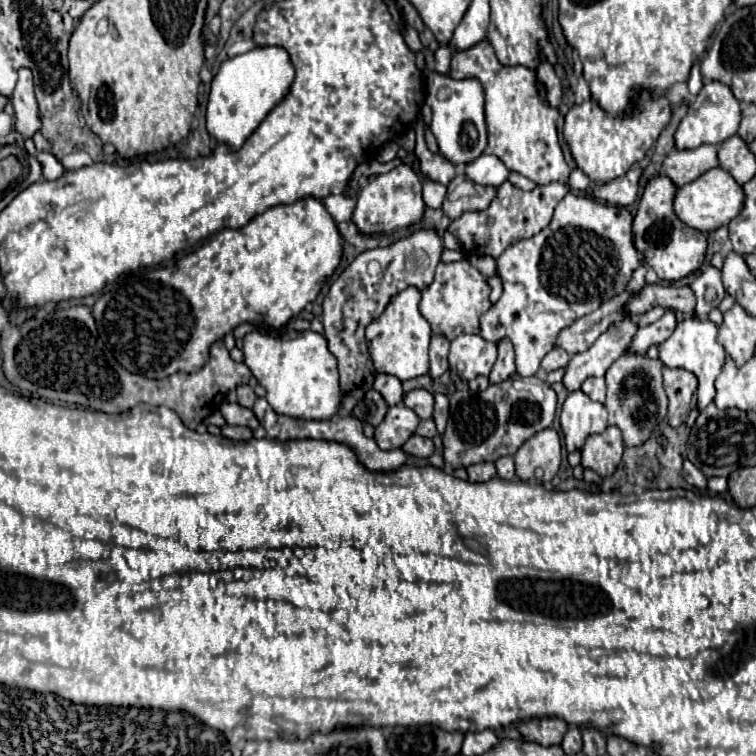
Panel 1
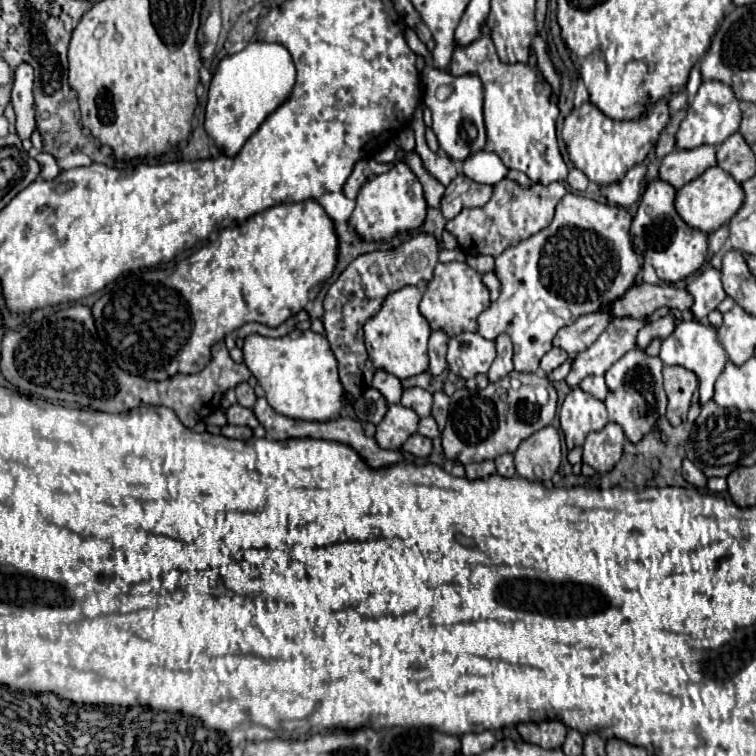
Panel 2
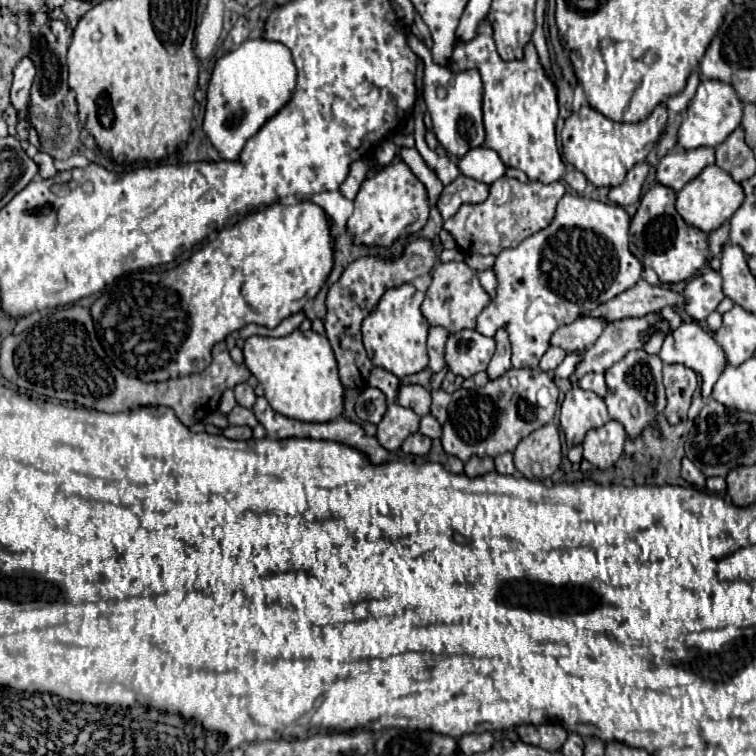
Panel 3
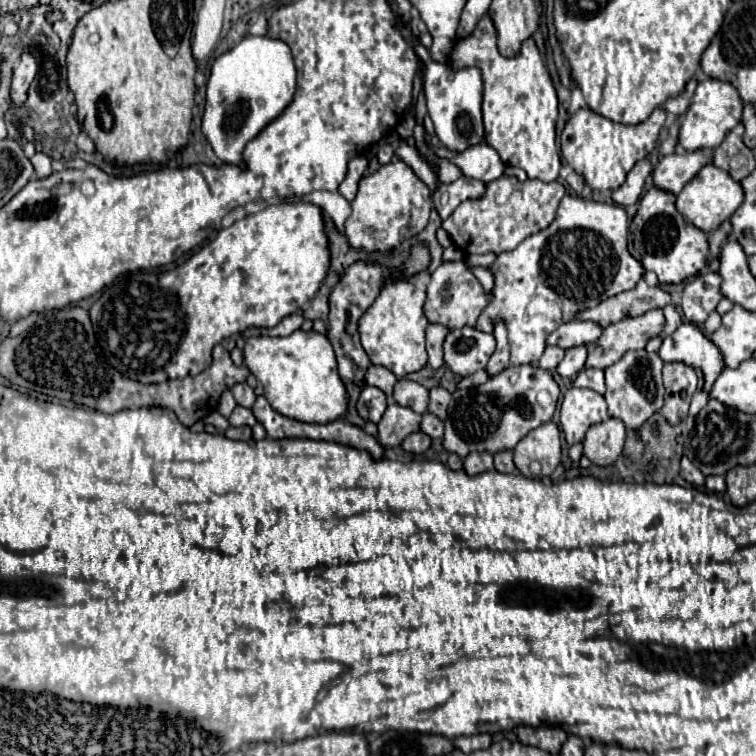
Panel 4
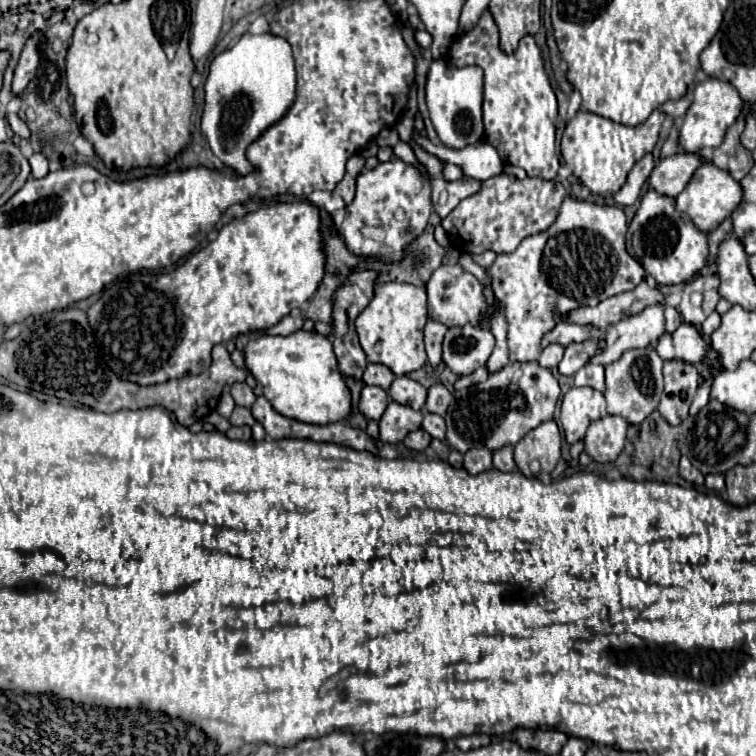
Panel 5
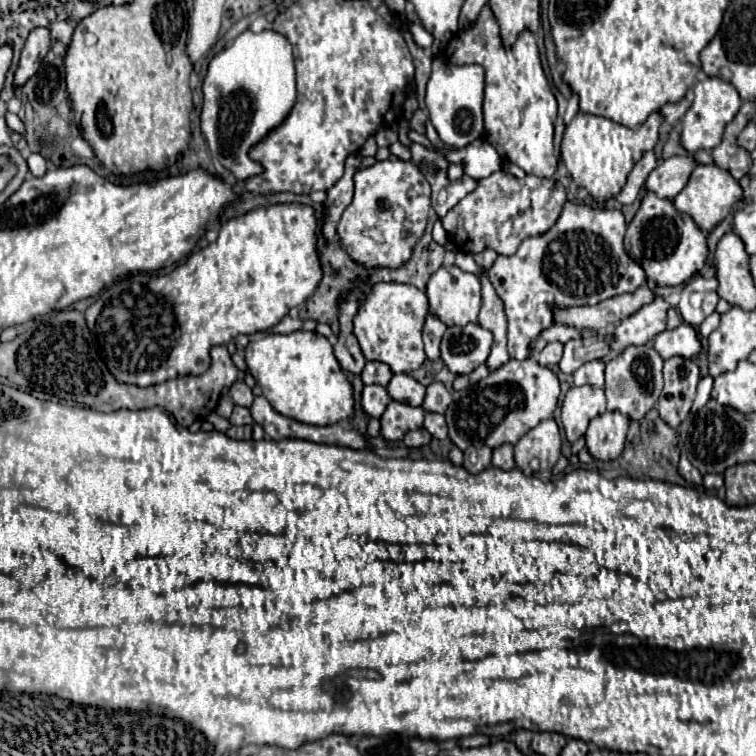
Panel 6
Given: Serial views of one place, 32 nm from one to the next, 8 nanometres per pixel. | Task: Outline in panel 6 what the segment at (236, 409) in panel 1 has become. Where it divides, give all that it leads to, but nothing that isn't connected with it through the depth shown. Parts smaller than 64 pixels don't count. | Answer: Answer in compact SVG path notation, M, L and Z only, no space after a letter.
M234 406L234 412L232 412L232 416L230 416L230 424L234 424L234 426L254 424L254 422L252 422L252 416L250 416L250 410L244 408L244 406Z

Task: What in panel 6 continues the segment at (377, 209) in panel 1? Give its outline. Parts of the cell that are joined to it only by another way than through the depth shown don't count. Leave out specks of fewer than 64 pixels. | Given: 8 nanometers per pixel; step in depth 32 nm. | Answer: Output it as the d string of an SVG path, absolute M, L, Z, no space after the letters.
M384 160L368 168L358 168L354 176L354 198L338 222L338 236L342 248L356 264L364 268L400 268L410 260L414 246L424 234L428 210L430 210L430 184L424 180L420 170L412 162Z

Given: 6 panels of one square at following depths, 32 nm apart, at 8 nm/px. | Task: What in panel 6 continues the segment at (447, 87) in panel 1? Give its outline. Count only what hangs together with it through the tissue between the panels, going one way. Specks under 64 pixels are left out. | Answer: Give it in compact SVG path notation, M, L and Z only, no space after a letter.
M446 60L432 62L432 74L426 84L426 106L430 122L440 134L442 142L452 148L464 148L484 132L482 122L482 98L484 98L484 68L480 64L454 66Z

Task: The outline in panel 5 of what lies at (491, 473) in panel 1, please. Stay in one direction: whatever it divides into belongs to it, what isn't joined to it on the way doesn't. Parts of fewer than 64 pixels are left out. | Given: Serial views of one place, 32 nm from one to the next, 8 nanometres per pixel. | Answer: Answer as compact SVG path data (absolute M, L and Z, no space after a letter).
M472 448L464 454L464 468L470 474L480 474L492 468L492 452L488 448Z

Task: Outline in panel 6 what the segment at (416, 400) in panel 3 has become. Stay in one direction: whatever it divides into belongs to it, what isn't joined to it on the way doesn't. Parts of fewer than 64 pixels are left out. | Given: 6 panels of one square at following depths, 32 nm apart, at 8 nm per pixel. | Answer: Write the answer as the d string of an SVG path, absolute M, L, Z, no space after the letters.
M394 374L386 390L394 400L406 402L410 406L422 406L424 392L426 392L426 388L418 380L414 380L410 374Z

